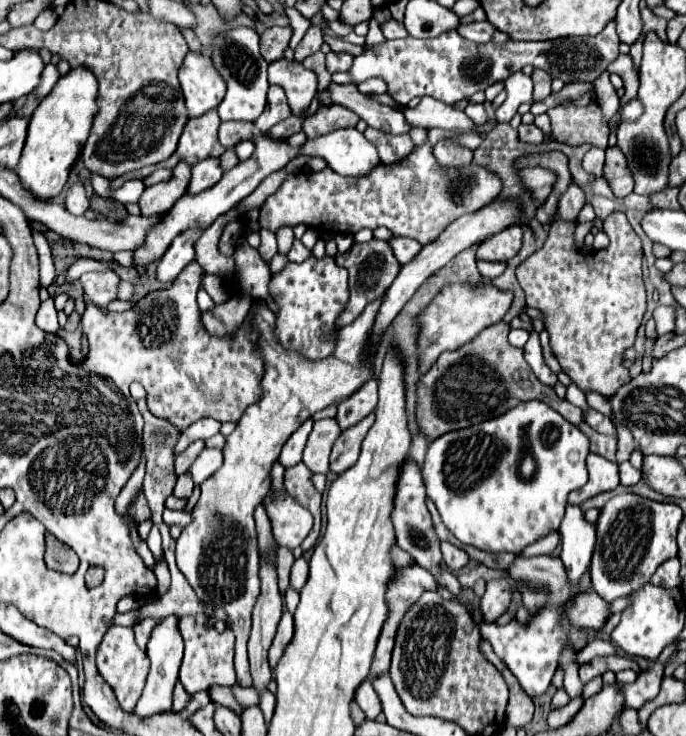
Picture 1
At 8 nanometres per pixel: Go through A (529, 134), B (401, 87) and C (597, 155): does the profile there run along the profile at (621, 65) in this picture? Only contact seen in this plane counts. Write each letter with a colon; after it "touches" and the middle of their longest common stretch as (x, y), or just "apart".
A: apart
B: touches (612, 62)
C: apart

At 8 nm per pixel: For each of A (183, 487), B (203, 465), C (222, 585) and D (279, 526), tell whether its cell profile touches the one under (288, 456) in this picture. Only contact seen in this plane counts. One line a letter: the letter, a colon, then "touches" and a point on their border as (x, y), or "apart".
A: apart
B: apart
C: touches (290, 435)
D: apart

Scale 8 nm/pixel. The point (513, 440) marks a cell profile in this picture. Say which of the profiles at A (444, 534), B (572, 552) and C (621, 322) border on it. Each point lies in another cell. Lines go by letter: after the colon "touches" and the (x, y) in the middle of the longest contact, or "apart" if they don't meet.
A: touches (441, 518)
B: touches (562, 517)
C: apart

